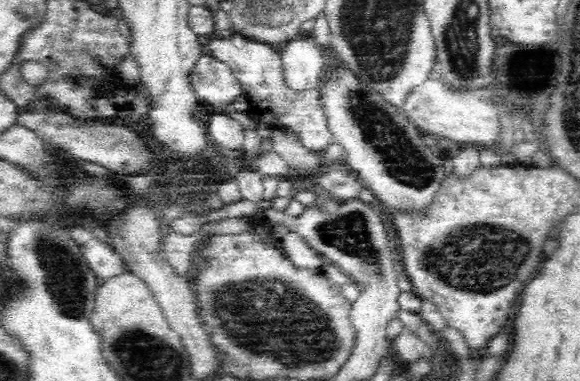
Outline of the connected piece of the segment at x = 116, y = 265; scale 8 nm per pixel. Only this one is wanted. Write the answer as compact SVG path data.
M93 236L82 247L89 267L92 267L97 277L108 280L117 274L127 272L124 259L107 239L100 240Z

